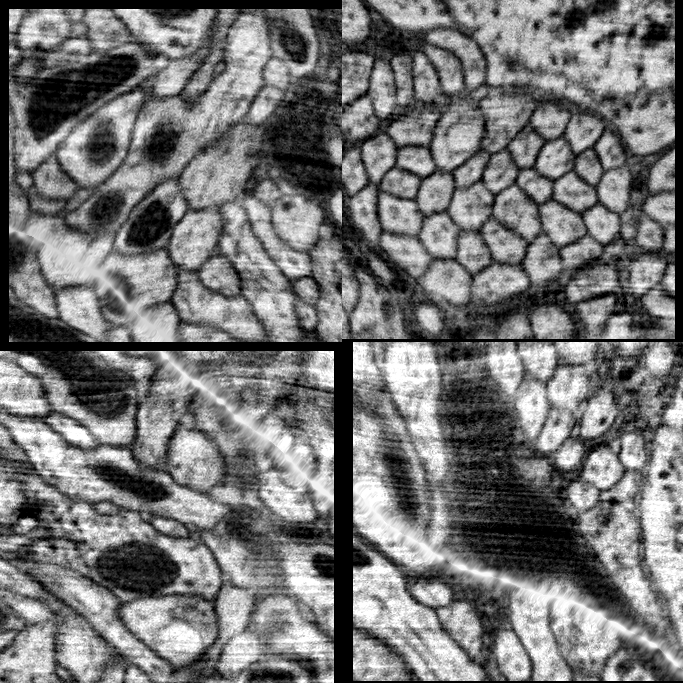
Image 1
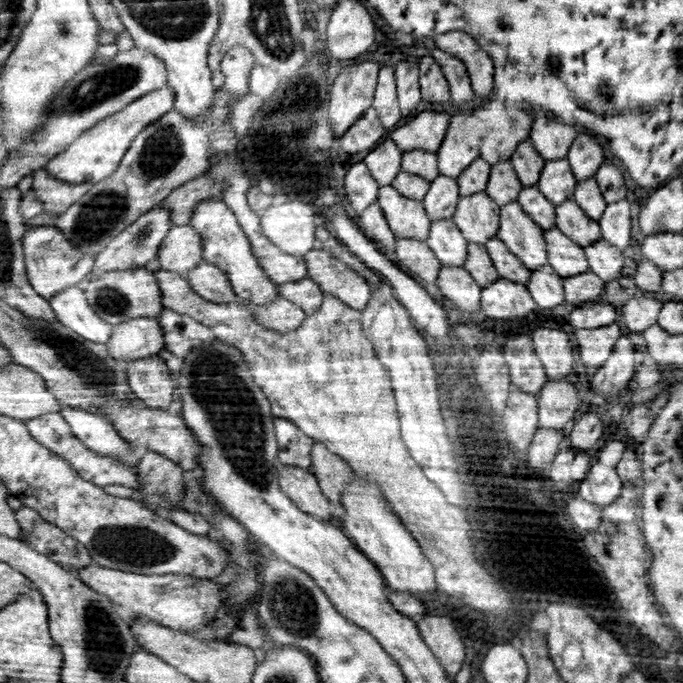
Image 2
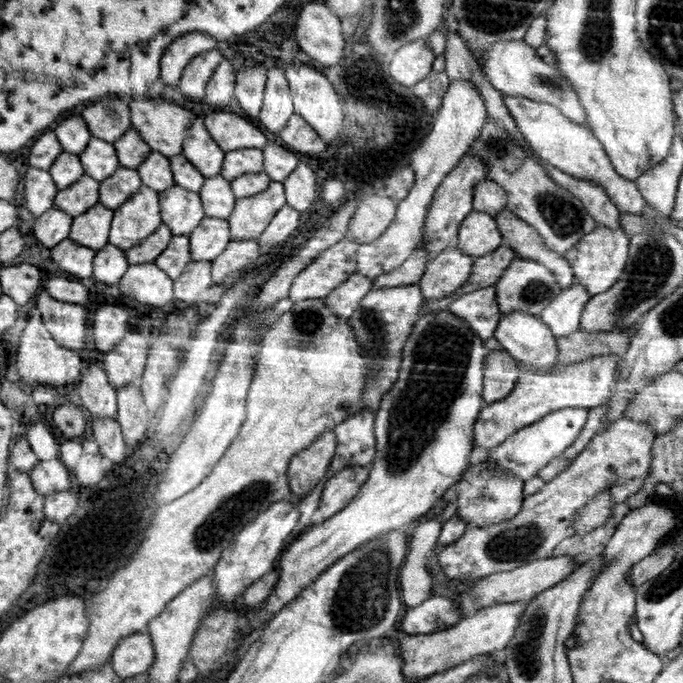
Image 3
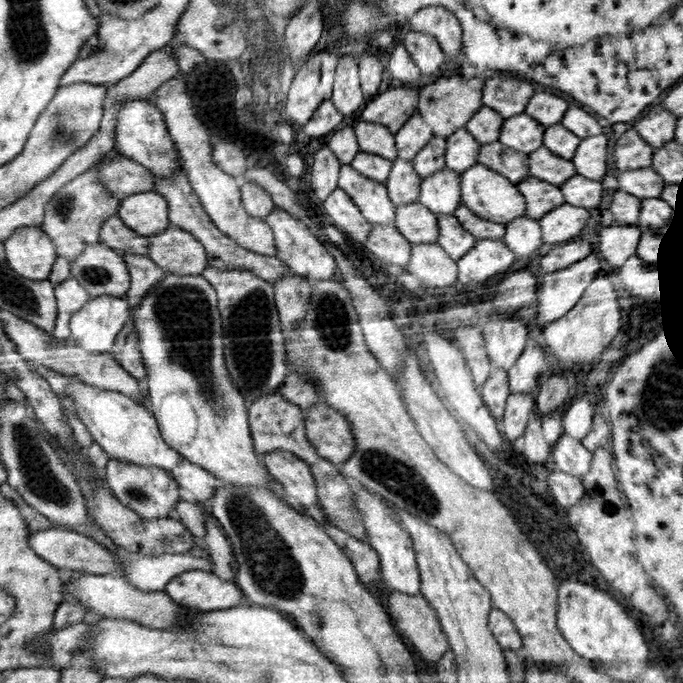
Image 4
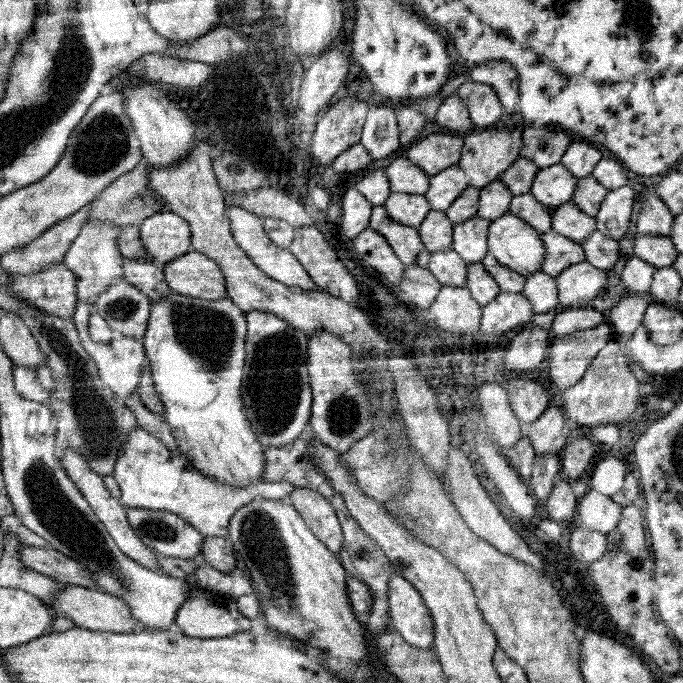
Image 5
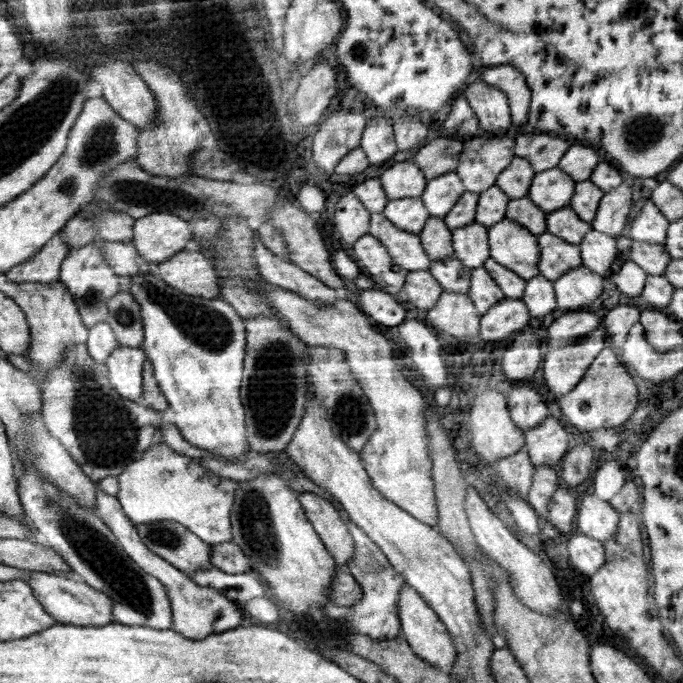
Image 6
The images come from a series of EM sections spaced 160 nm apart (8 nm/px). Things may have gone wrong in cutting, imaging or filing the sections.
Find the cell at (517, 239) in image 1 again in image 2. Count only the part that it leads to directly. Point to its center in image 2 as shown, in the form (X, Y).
(510, 268)

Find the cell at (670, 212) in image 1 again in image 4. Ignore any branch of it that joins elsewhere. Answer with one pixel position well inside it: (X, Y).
(644, 183)

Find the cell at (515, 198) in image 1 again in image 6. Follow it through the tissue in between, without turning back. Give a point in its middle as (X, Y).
(516, 248)

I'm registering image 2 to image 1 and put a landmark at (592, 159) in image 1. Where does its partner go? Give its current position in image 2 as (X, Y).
(595, 184)

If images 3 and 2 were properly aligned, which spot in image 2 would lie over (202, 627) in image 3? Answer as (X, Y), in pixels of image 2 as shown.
(445, 643)

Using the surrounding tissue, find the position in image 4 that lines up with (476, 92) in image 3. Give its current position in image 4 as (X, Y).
(151, 78)

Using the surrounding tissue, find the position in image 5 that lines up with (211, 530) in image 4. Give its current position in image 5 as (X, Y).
(227, 563)

